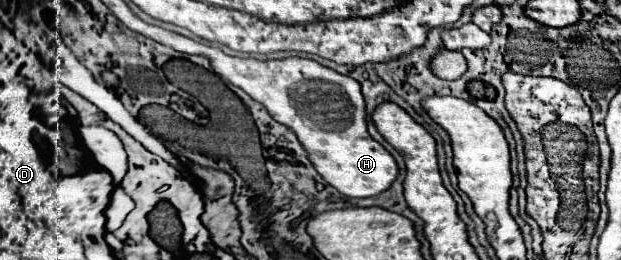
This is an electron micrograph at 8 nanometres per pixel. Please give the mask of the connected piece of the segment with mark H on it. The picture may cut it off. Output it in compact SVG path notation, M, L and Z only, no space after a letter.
M146 35L184 55L204 55L210 59L214 73L232 85L244 89L254 101L262 103L270 115L294 129L296 137L308 151L310 161L326 183L346 197L374 197L386 191L398 175L396 159L376 143L366 125L366 103L356 79L340 75L312 59L288 57L278 61L260 61L254 57L230 57L216 47L196 43L184 35Z

